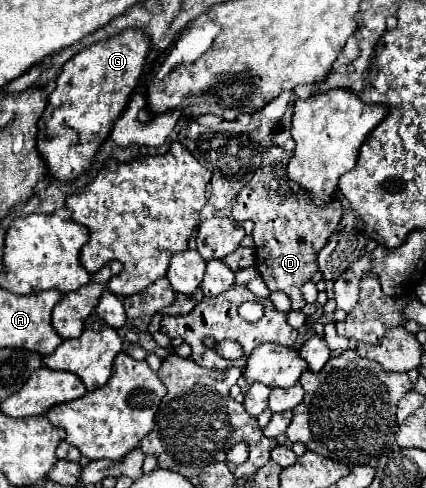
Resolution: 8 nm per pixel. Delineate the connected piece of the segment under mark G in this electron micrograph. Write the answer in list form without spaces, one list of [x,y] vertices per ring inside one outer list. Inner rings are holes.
[[[125,29],[119,35],[91,43],[61,67],[57,87],[49,95],[49,103],[37,123],[37,147],[53,179],[73,181],[89,169],[93,155],[109,137],[115,119],[139,85],[151,47],[151,37],[145,31]]]

